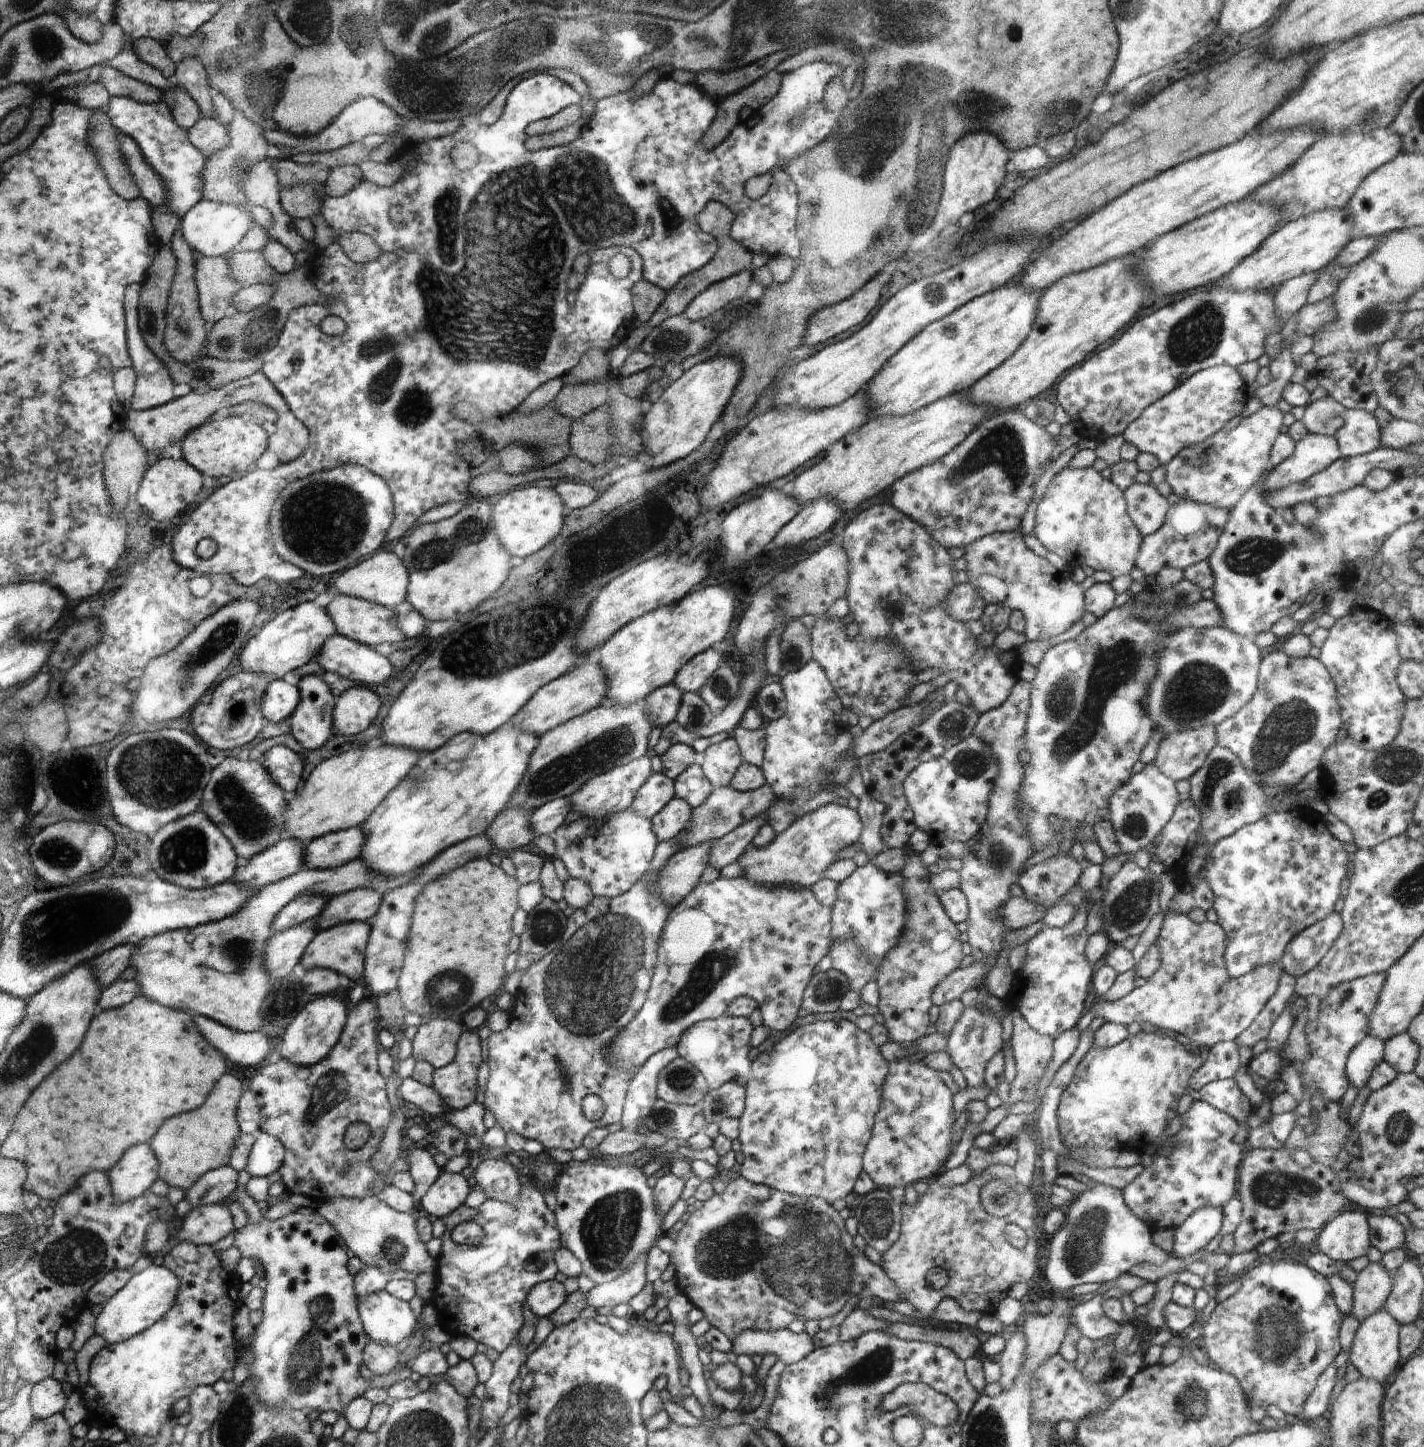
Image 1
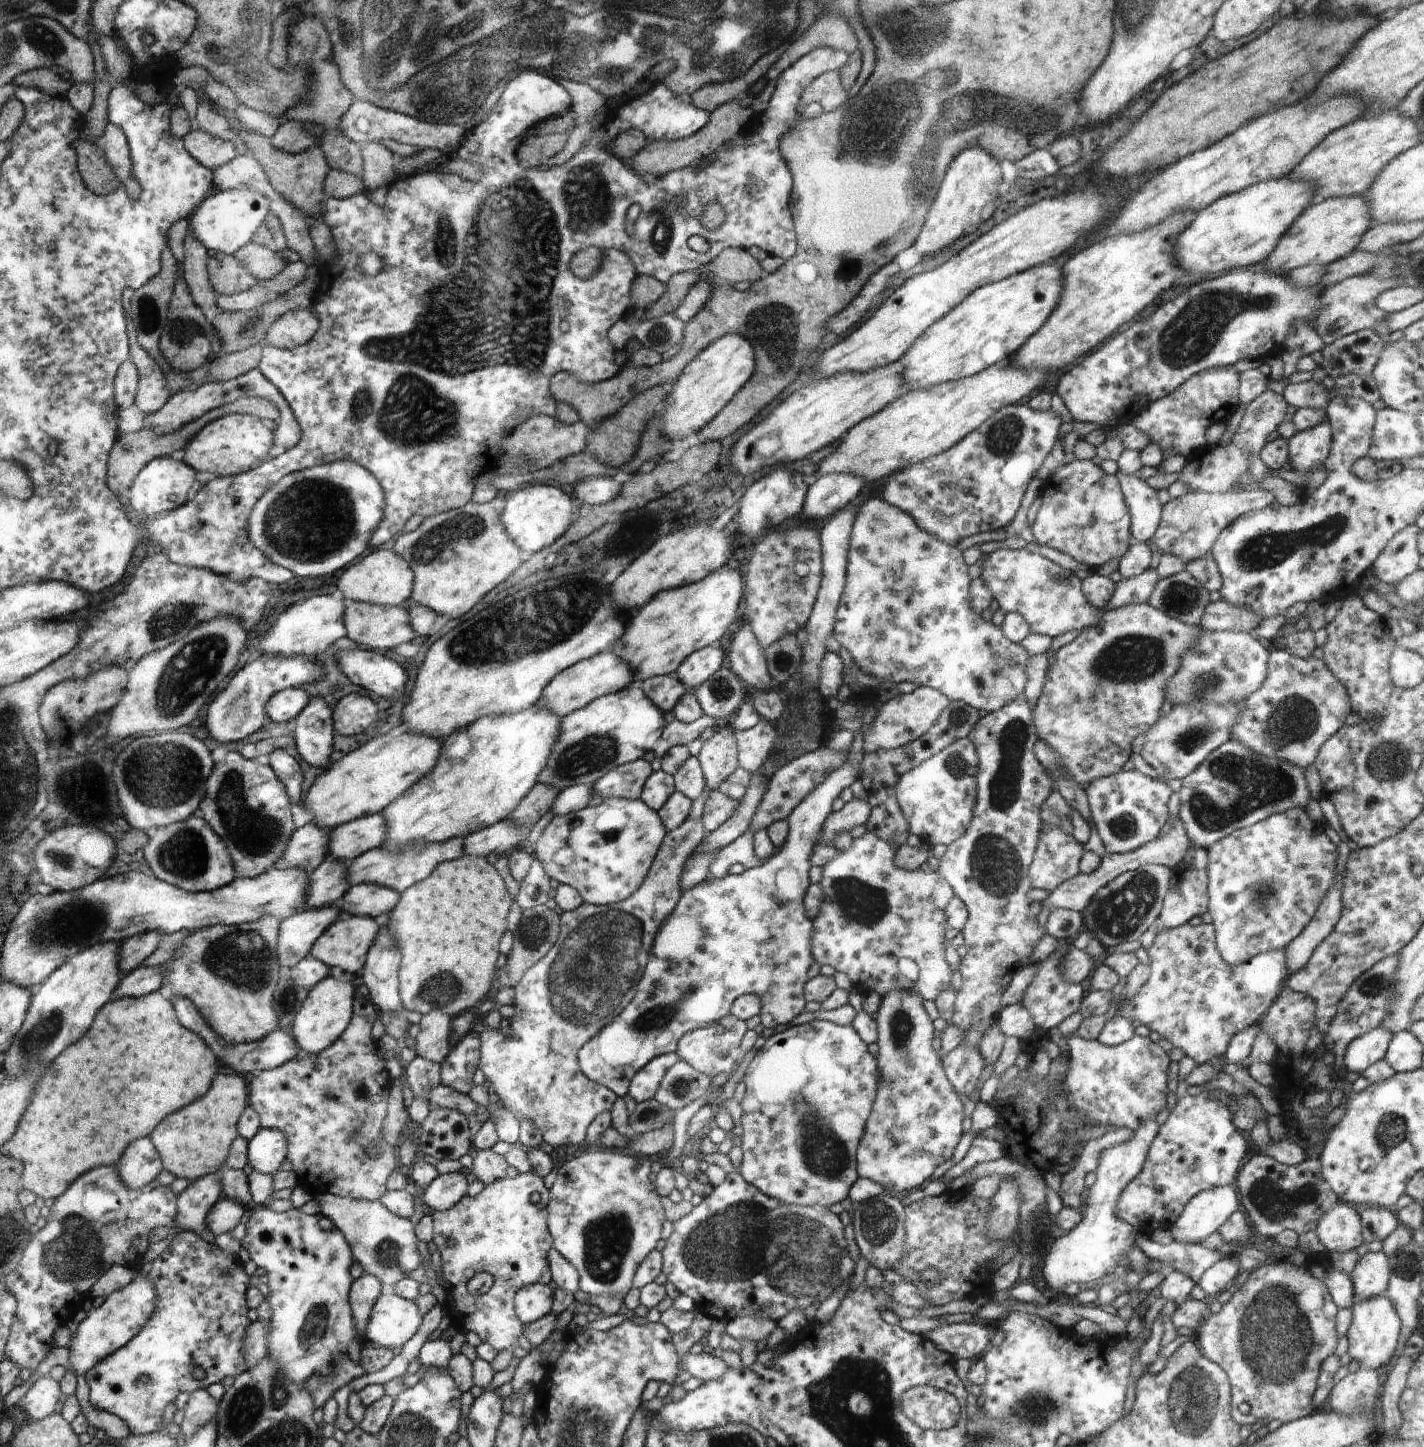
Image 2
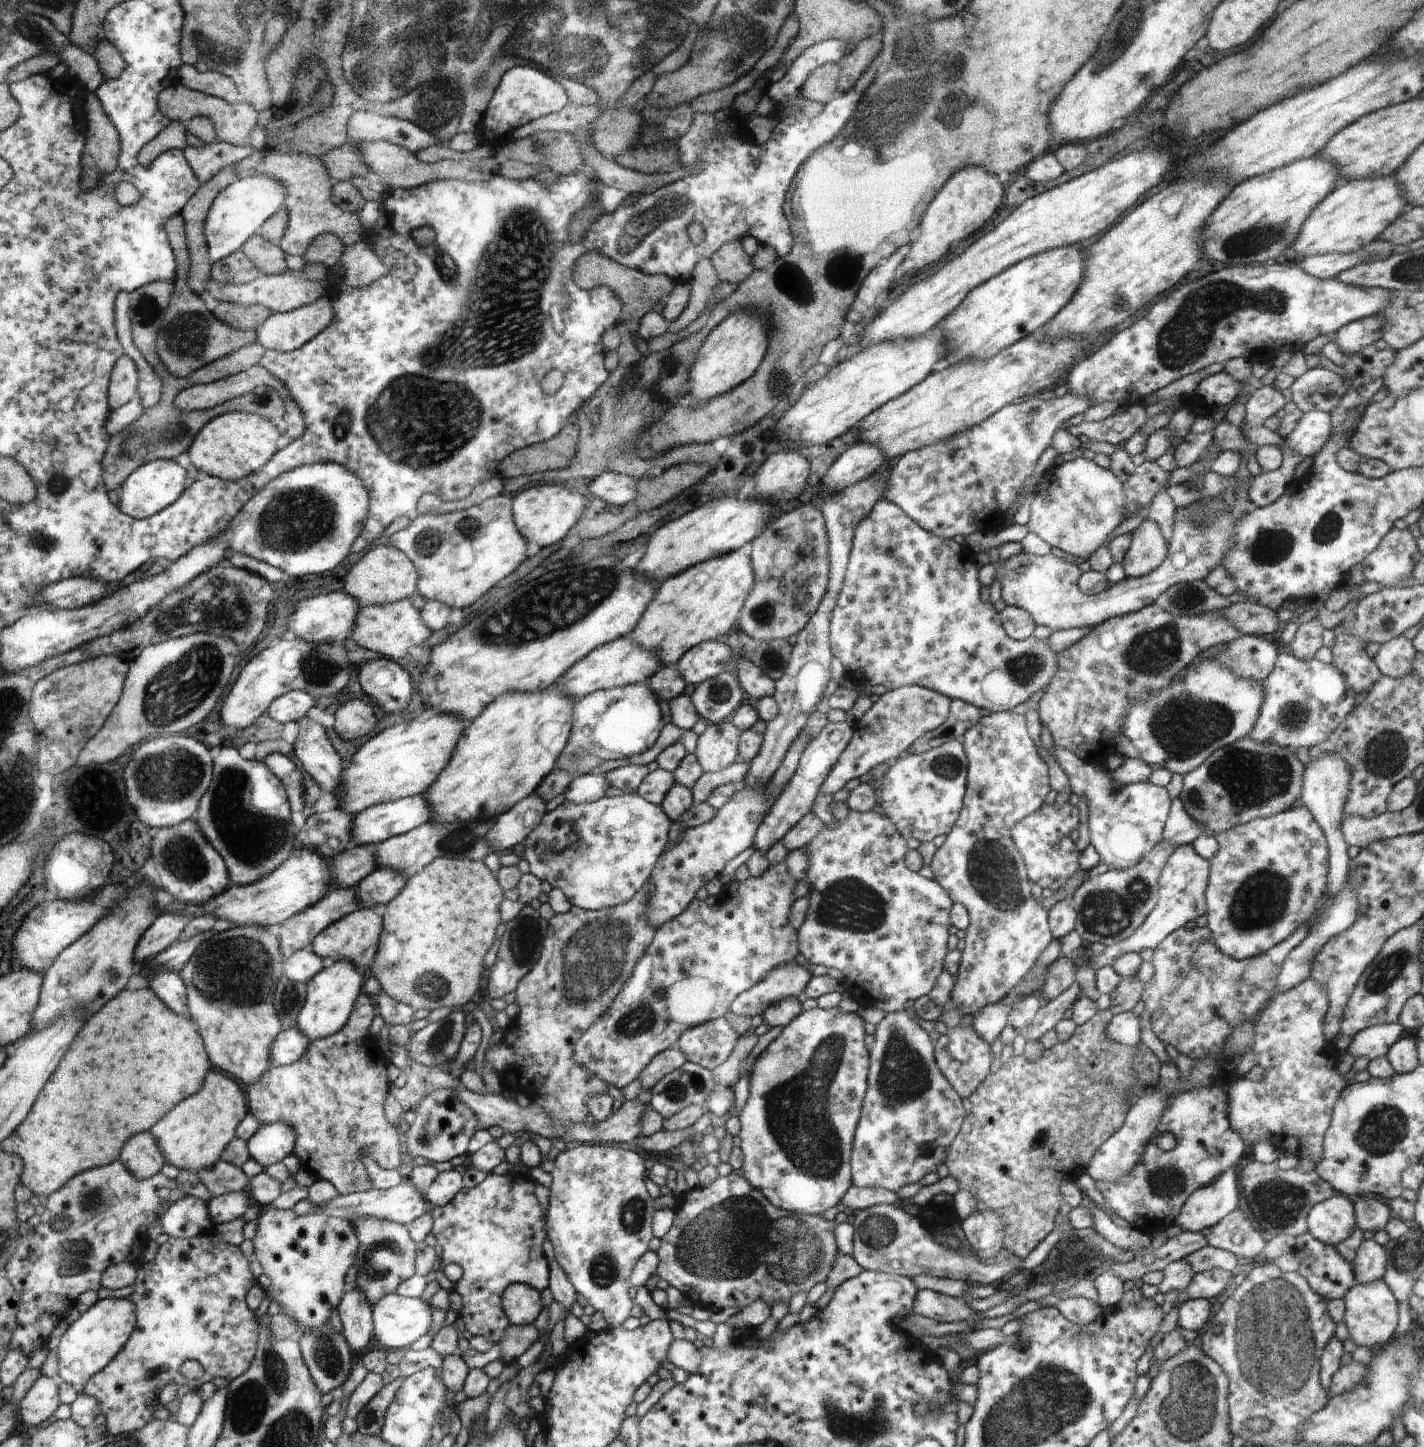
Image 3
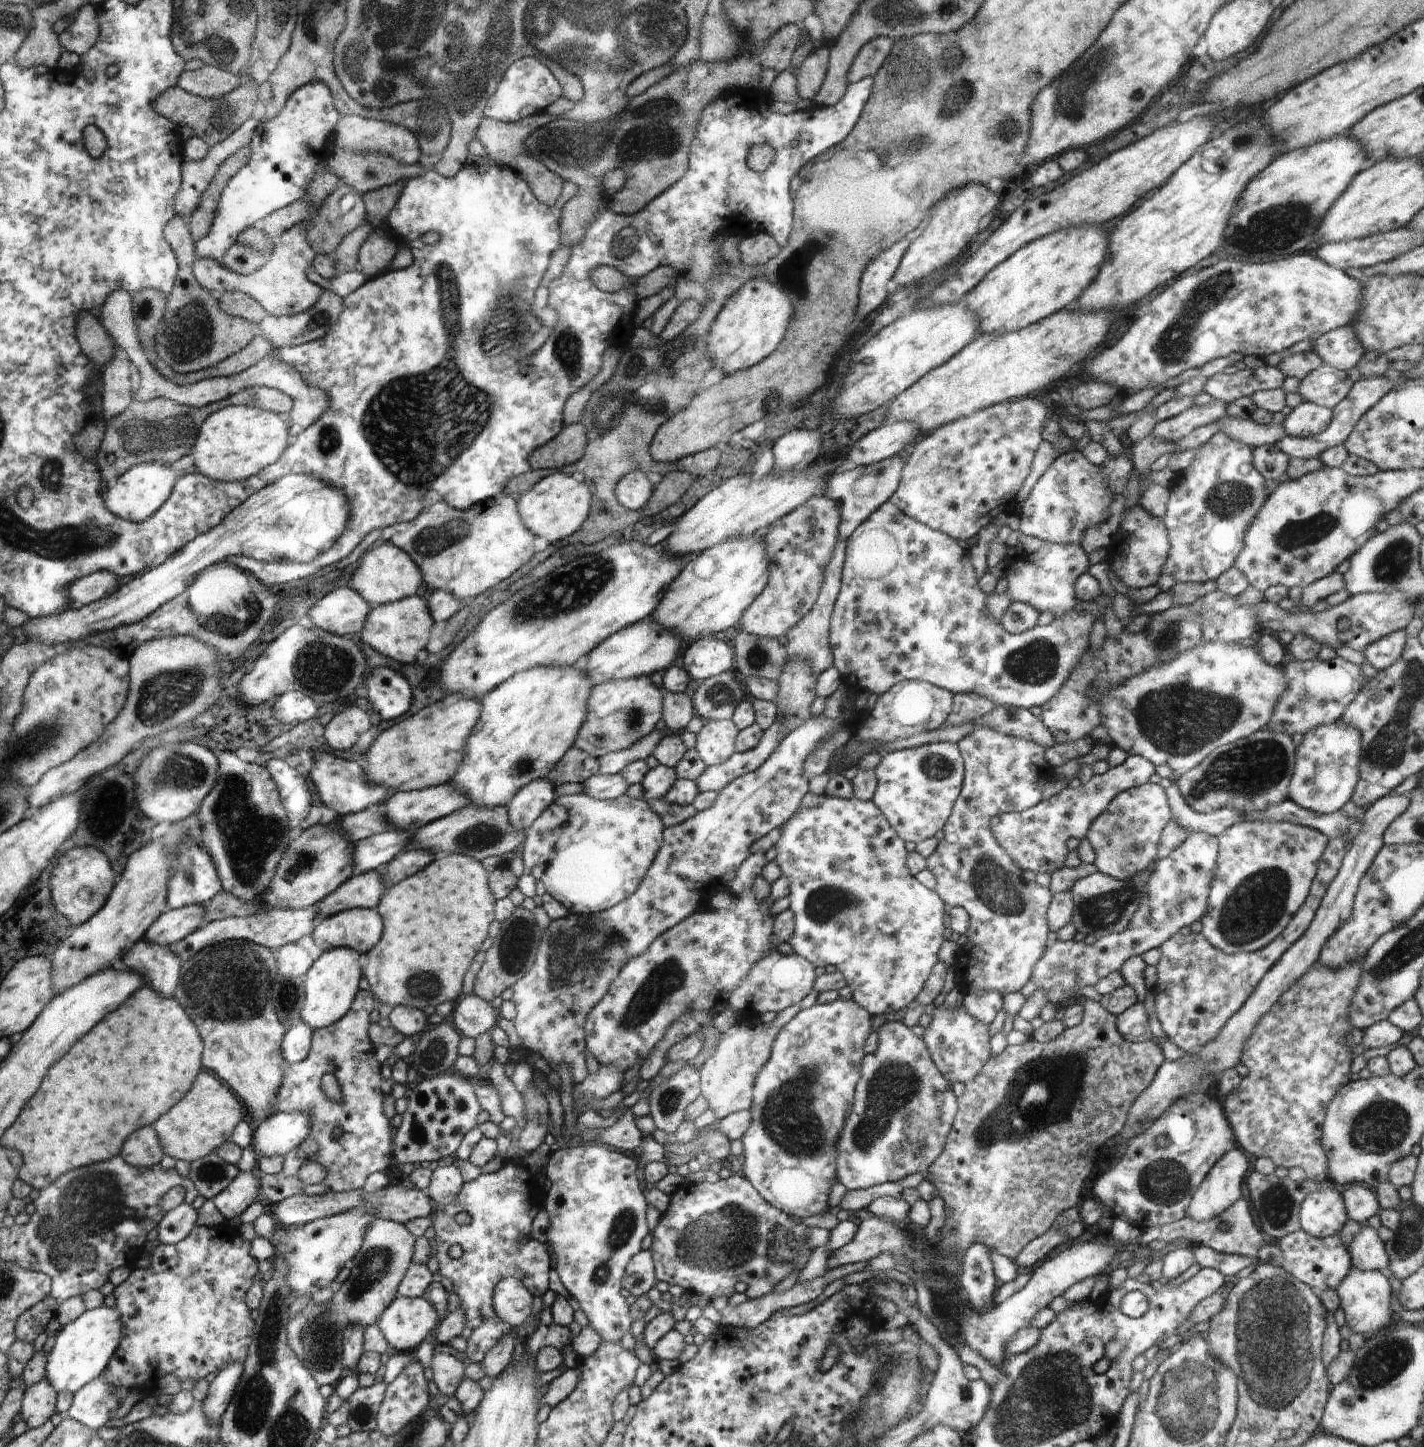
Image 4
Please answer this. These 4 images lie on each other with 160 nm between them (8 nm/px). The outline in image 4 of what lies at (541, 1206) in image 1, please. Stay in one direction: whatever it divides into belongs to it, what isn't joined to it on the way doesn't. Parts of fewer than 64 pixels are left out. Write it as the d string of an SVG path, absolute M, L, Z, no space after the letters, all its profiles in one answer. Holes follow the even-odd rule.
M506 1160L497 1172L480 1173L475 1181L467 1182L452 1204L435 1206L431 1218L436 1231L438 1271L452 1281L453 1290L460 1299L465 1326L474 1330L486 1321L500 1320L493 1305L493 1294L497 1282L506 1277L520 1279L534 1297L542 1297L548 1290L548 1250L540 1240L536 1242L530 1238L541 1191L537 1175L530 1171L529 1166L520 1160ZM460 1212L470 1216L468 1224L454 1221ZM520 1240L524 1240L521 1245ZM454 1244L462 1248L459 1258L448 1255L448 1249Z

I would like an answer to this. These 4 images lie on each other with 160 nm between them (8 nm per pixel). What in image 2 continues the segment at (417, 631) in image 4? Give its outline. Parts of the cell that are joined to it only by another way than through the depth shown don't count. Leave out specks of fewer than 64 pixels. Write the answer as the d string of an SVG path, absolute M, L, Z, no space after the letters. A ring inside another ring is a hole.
M346 601L344 612L347 637L364 649L384 653L402 642L410 642L416 632L410 624L408 612L401 606L373 605L370 603Z

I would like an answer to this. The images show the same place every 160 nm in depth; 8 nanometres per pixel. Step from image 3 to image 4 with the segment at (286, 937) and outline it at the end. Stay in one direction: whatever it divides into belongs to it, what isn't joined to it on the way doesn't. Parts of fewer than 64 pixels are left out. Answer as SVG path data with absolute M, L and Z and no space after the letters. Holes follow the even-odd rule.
M382 869L352 875L340 888L317 903L314 922L350 909L373 909L384 892Z

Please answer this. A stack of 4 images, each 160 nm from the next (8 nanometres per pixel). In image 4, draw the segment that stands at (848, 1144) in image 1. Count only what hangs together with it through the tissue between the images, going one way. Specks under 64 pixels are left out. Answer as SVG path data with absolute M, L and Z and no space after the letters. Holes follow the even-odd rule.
M836 999L831 1003L823 1005L815 1003L810 1008L801 1010L798 1013L798 1018L794 1018L794 1022L790 1022L790 1026L786 1026L786 1030L781 1030L777 1034L776 1040L773 1042L773 1048L769 1062L762 1068L756 1084L754 1086L753 1104L750 1108L751 1121L750 1127L741 1137L742 1152L744 1155L744 1163L742 1164L742 1172L749 1179L762 1196L769 1202L773 1203L778 1210L785 1211L791 1217L808 1218L824 1212L829 1205L829 1196L833 1190L837 1180L837 1146L841 1137L842 1129L844 1128L848 1115L852 1112L854 1106L855 1088L860 1078L860 1065L864 1058L864 1042L866 1038L872 1034L871 1014L862 1005L859 1005L854 999L843 1000Z

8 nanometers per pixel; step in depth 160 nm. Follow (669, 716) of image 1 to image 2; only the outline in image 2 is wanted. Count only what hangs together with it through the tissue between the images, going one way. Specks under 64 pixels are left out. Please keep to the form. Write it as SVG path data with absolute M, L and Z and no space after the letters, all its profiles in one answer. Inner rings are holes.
M676 673L646 679L640 687L658 708L666 712L672 711L674 705L687 691L687 687L680 682Z

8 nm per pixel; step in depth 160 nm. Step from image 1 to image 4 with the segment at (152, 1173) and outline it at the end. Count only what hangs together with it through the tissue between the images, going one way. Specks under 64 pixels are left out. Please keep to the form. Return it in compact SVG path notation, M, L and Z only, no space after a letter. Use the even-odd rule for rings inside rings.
M144 1126L132 1132L122 1145L119 1155L135 1167L151 1167L160 1164L164 1148L160 1135L152 1126Z

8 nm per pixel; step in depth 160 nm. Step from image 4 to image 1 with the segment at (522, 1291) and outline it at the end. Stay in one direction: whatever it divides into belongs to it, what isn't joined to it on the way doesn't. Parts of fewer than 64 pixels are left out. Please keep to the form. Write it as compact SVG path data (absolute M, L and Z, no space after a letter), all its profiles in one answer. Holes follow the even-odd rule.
M552 1279L534 1285L527 1304L535 1316L540 1318L552 1315L566 1300L568 1300L568 1294L564 1289L564 1283Z

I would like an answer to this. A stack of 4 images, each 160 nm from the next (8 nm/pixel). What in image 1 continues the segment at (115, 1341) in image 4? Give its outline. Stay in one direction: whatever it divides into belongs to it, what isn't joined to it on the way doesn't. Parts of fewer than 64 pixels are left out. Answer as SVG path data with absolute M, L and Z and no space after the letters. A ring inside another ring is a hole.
M152 1262L146 1269L132 1275L126 1286L106 1301L102 1312L96 1317L95 1334L102 1336L107 1344L111 1345L128 1341L130 1337L144 1333L168 1315L169 1310L176 1304L180 1286L181 1279L170 1267Z

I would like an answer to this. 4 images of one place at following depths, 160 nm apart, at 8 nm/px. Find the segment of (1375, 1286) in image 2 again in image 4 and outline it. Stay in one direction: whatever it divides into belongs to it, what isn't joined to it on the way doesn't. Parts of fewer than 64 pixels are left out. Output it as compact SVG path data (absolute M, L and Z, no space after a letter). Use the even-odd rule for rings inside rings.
M1362 1224L1348 1249L1354 1267L1363 1271L1387 1273L1389 1258L1385 1242L1379 1237L1377 1230Z

